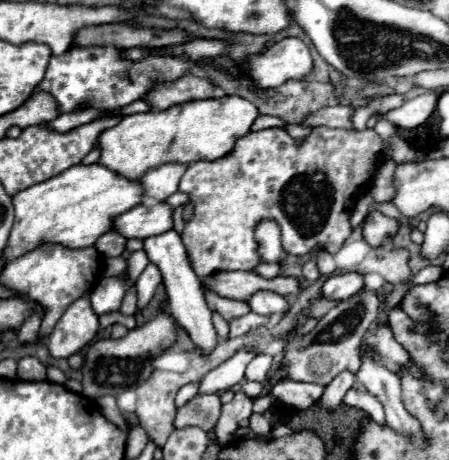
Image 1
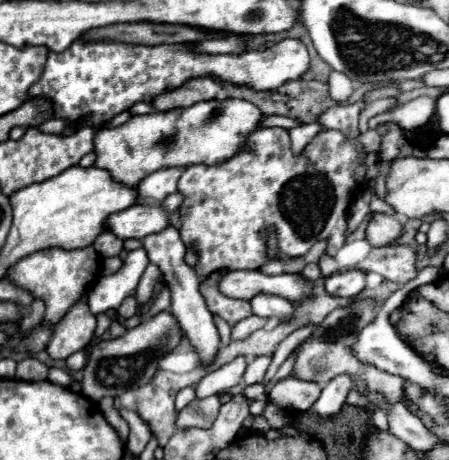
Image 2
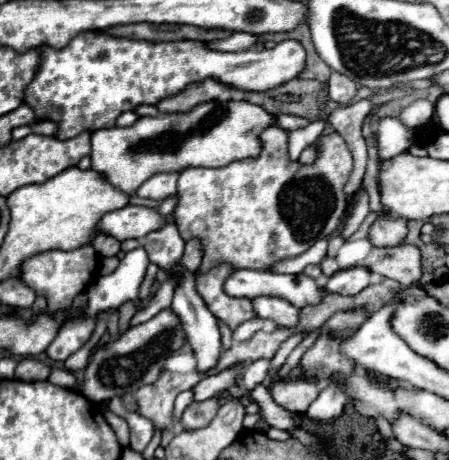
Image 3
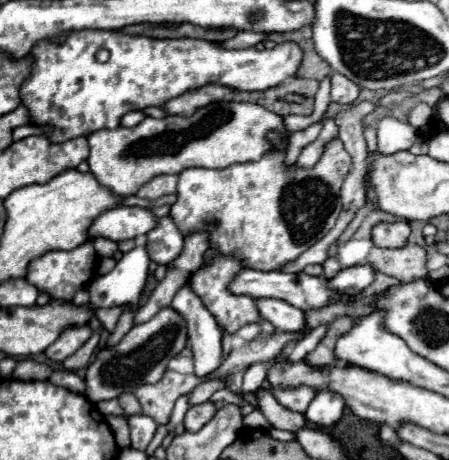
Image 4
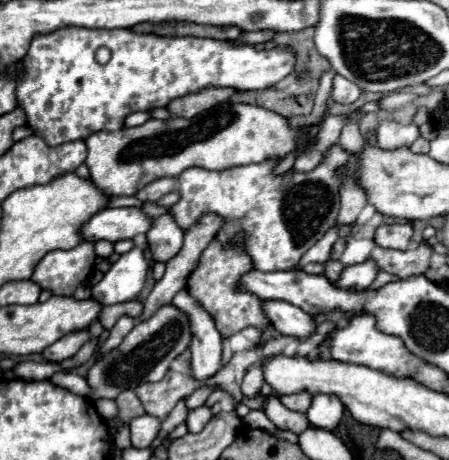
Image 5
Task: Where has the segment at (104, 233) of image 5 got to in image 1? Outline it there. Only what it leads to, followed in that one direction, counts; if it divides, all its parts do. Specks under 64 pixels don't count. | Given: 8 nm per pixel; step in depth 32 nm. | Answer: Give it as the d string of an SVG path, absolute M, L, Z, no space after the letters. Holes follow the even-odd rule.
M158 202L154 206L138 204L112 220L112 230L116 230L124 238L148 238L148 236L162 234L168 228L172 228L172 208L166 202Z

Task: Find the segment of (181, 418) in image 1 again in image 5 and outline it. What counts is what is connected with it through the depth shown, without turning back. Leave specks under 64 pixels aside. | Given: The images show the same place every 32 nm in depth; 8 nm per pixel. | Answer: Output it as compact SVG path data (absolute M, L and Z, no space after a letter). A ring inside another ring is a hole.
M200 406L200 408L192 410L192 412L188 412L188 418L186 418L188 430L190 432L202 432L204 426L210 422L210 418L212 418L212 412L210 412L208 406Z

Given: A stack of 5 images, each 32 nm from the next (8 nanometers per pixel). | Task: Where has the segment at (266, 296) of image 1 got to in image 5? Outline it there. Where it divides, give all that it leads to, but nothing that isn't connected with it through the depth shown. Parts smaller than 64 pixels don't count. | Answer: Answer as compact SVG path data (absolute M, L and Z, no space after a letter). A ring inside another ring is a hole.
M268 300L264 302L264 312L270 318L272 326L286 336L294 336L296 340L304 342L316 332L316 322L308 316L302 308L282 300Z

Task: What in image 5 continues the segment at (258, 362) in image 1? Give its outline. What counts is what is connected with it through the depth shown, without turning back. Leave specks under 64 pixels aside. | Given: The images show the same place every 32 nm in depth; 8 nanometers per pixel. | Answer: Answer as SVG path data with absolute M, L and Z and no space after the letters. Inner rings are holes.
M252 366L252 368L246 372L244 380L242 380L242 394L244 394L246 398L254 398L254 396L260 394L262 384L264 384L264 380L262 380L262 376L260 376L260 366Z

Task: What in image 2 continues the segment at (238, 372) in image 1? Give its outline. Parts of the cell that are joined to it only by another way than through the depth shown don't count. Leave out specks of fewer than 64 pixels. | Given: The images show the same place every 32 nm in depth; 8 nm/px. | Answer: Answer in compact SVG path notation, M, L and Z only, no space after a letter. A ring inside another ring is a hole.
M236 358L230 364L222 366L220 370L206 374L196 384L196 398L202 400L202 398L214 396L214 394L224 394L230 388L234 388L242 380L242 374L246 370L246 362L248 362L246 358Z

